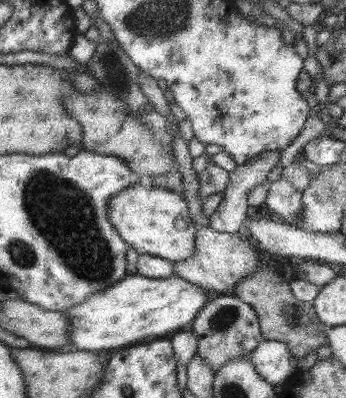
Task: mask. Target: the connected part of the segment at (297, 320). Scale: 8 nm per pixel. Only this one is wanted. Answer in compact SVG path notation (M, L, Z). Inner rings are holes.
M256 270L252 275L237 281L229 294L246 302L254 310L263 339L285 343L292 357L304 357L327 345L326 327L317 318L312 303L297 300L286 279L280 279L276 273Z

